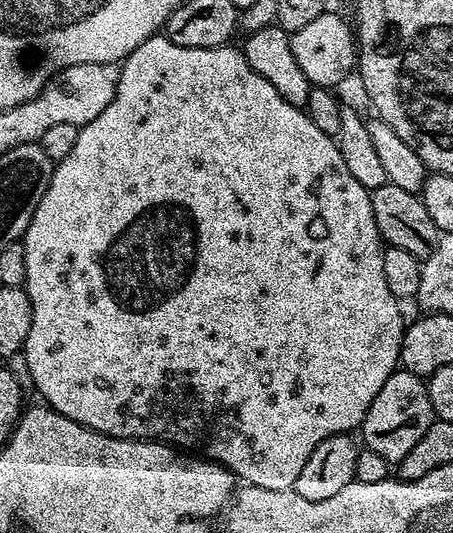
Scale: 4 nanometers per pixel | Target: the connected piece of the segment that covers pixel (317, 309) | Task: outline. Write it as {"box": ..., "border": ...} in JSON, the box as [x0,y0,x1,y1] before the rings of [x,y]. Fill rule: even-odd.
{"box":[21,34,405,491],"border":[[[166,34],[150,35],[133,53],[129,53],[122,60],[118,68],[115,81],[113,101],[105,105],[103,112],[98,117],[93,117],[84,127],[79,128],[77,141],[69,153],[61,162],[55,164],[55,172],[51,174],[49,189],[45,189],[45,197],[37,205],[33,217],[29,221],[29,229],[22,237],[22,245],[25,249],[25,277],[27,282],[25,290],[31,308],[33,309],[33,321],[29,329],[29,337],[23,342],[21,359],[27,362],[27,371],[39,390],[39,395],[46,406],[51,407],[57,413],[77,421],[94,431],[100,431],[106,435],[112,435],[118,439],[150,439],[168,445],[174,445],[187,453],[202,452],[206,458],[220,463],[226,467],[236,480],[252,487],[261,489],[277,489],[278,491],[290,491],[294,488],[298,475],[301,473],[305,461],[309,461],[309,453],[325,441],[325,437],[334,435],[346,435],[362,428],[365,413],[369,413],[369,405],[373,405],[373,397],[381,390],[381,385],[389,381],[389,377],[400,366],[399,350],[405,330],[405,318],[400,300],[389,293],[389,285],[385,282],[385,261],[383,252],[385,244],[379,235],[377,221],[373,221],[373,205],[371,204],[371,192],[367,191],[353,178],[353,173],[345,166],[339,152],[339,144],[332,136],[321,133],[317,125],[308,117],[302,107],[289,105],[261,73],[257,73],[245,61],[242,50],[235,45],[222,47],[182,47],[173,41],[169,41]]]}

